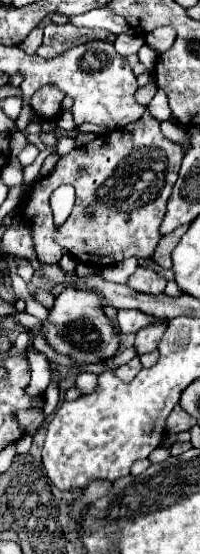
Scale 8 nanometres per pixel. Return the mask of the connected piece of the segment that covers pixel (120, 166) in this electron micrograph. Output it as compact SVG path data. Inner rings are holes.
M148 112L134 124L96 136L92 142L72 150L68 156L60 158L56 170L38 182L34 182L28 190L28 202L24 200L20 204L20 214L24 222L28 222L32 230L32 244L36 252L36 260L40 264L56 264L62 250L68 250L74 258L78 258L84 264L92 264L96 268L118 264L130 256L136 258L150 258L158 246L160 234L158 226L166 212L166 202L172 194L172 186L178 178L180 162L184 156L184 148L160 132L160 122L152 118ZM72 184L76 188L76 204L68 220L56 228L52 220L52 208L50 208L50 196L52 192L62 186Z

